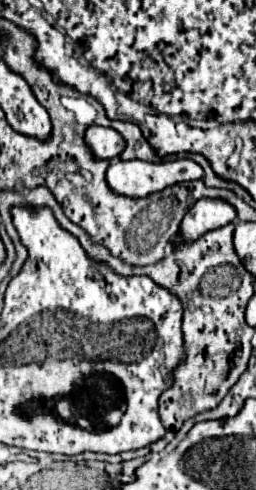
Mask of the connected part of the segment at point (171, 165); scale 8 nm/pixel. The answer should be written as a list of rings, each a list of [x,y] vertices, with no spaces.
[[[188,158],[174,160],[174,162],[162,162],[162,164],[144,162],[144,160],[128,160],[128,162],[112,160],[112,164],[108,166],[108,172],[106,172],[106,182],[108,182],[110,190],[114,190],[114,194],[122,194],[126,198],[146,198],[152,192],[160,192],[178,182],[188,182],[188,180],[198,180],[198,178],[202,178],[202,168]]]

